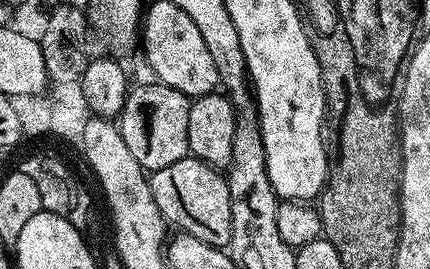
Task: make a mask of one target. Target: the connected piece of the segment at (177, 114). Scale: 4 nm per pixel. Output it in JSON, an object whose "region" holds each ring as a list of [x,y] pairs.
{"region":[[[159,82],[140,84],[129,91],[124,100],[124,109],[118,117],[118,127],[122,134],[122,142],[134,158],[149,173],[170,166],[170,162],[178,162],[189,155],[186,130],[190,123],[190,106],[192,100],[178,90]]]}

